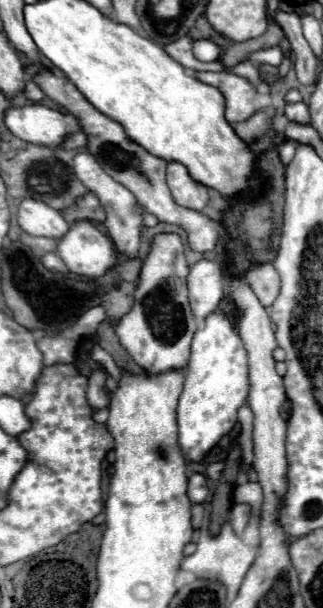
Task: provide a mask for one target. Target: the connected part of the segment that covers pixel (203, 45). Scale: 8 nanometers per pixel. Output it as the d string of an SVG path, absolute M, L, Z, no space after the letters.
M196 40L194 42L194 56L200 62L214 62L214 60L218 60L218 54L220 54L220 50L212 40Z

